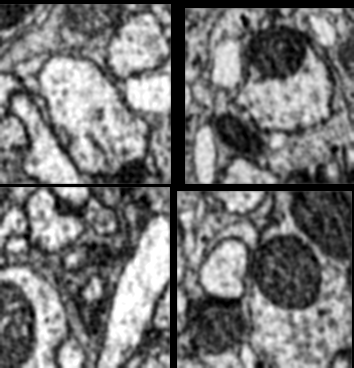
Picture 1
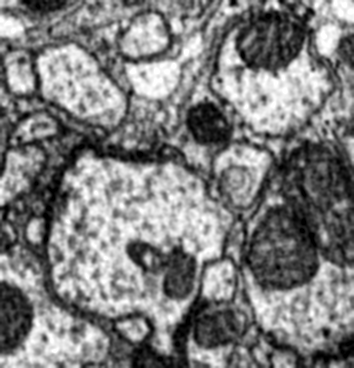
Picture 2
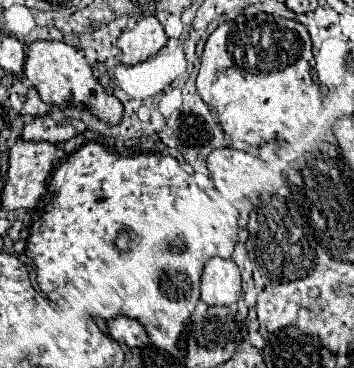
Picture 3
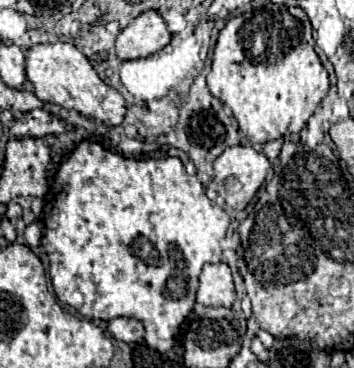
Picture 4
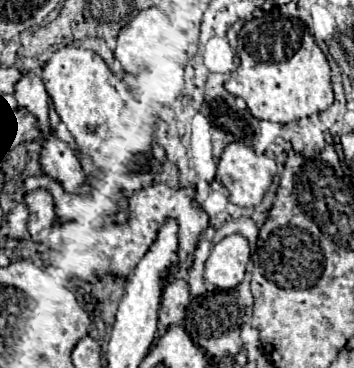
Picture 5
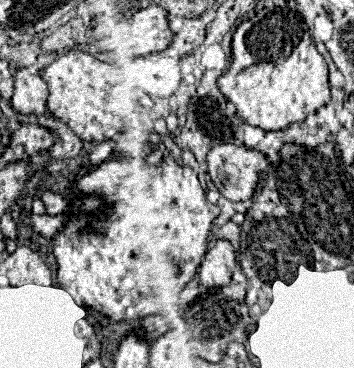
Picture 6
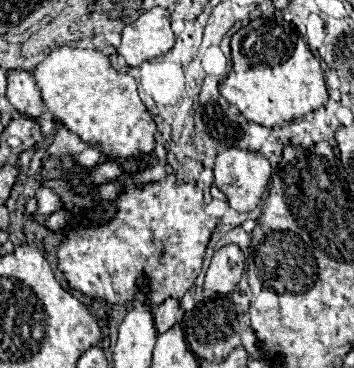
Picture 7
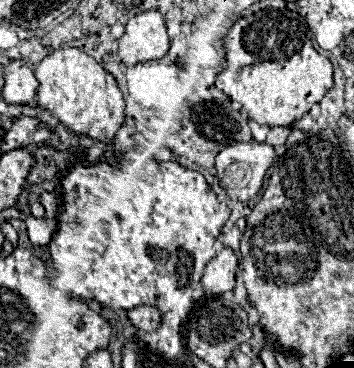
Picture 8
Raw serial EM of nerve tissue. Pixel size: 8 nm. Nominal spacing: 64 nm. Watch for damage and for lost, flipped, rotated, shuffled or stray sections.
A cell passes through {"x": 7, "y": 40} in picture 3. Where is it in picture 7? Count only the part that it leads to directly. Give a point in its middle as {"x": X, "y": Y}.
{"x": 23, "y": 95}

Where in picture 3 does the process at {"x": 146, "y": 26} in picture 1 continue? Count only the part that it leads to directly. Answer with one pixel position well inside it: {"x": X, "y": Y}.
{"x": 147, "y": 37}

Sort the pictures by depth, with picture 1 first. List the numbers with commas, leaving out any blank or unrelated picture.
1, 5, 7, 6, 8, 2, 4, 3

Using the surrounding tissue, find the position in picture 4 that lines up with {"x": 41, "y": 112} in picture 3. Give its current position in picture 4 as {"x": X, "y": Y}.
{"x": 36, "y": 108}

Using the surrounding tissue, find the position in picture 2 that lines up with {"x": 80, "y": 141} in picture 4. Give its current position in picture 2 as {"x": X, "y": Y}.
{"x": 81, "y": 142}

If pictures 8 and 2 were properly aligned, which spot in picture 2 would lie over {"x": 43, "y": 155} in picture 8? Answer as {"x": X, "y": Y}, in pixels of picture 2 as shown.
{"x": 47, "y": 152}

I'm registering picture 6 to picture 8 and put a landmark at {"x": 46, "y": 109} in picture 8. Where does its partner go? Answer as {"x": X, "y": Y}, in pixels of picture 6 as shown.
{"x": 55, "y": 113}

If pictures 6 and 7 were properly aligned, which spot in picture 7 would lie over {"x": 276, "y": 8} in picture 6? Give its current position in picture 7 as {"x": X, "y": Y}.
{"x": 270, "y": 16}

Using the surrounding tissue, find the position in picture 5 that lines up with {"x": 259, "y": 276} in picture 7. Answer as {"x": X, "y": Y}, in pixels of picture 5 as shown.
{"x": 262, "y": 270}

